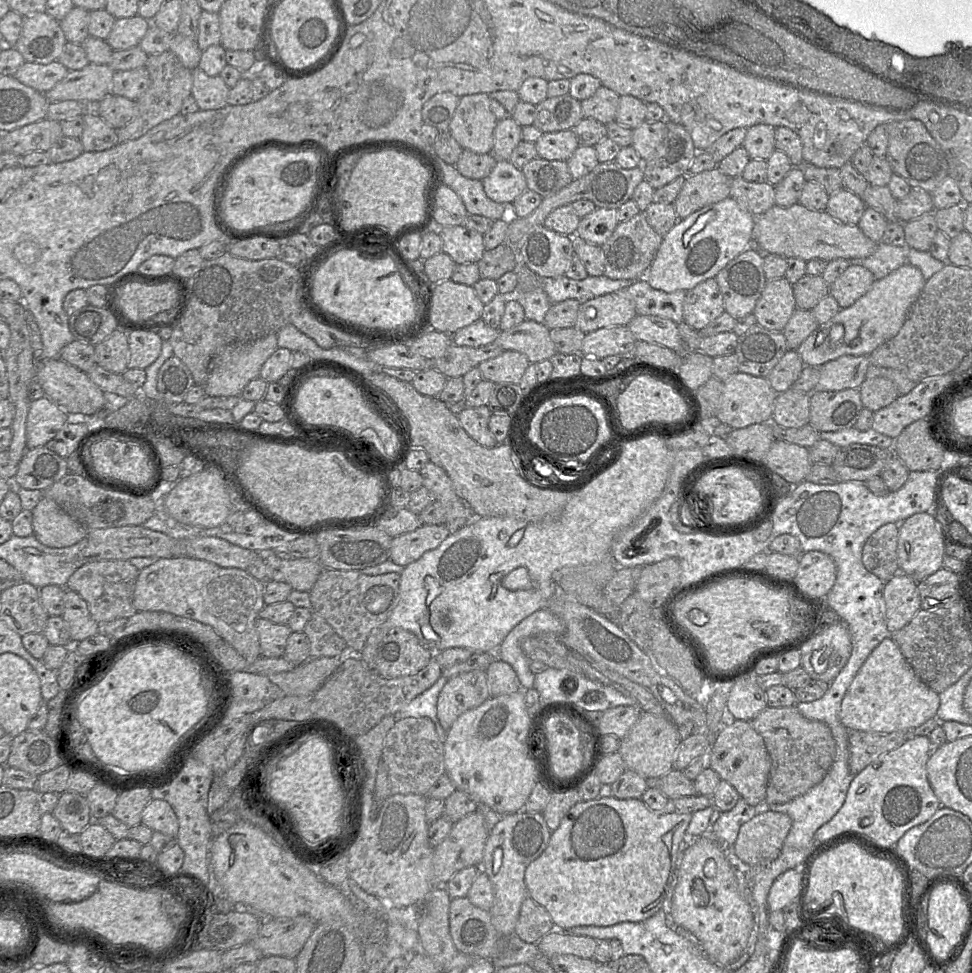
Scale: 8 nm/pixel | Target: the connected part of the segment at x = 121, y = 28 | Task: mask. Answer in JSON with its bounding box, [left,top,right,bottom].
[106,15,151,51]

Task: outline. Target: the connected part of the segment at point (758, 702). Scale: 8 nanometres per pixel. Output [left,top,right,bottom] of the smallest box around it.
[727,675,766,721]

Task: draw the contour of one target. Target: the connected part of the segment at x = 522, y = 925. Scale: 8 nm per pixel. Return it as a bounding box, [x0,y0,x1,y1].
[515,896,555,943]

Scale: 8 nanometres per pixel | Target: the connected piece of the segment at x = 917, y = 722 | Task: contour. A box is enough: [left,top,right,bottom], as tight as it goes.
[839,637,939,732]

